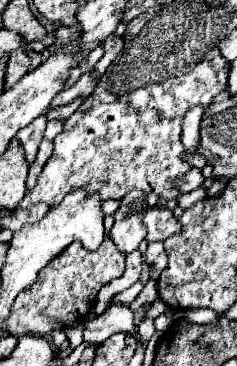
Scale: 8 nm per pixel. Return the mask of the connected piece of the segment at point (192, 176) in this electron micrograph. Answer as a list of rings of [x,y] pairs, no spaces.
[[[191,168],[183,178],[177,178],[177,188],[181,190],[181,192],[191,192],[191,190],[195,190],[195,188],[199,188],[201,184],[203,184],[203,174],[201,174],[201,170],[197,170],[197,168]]]

